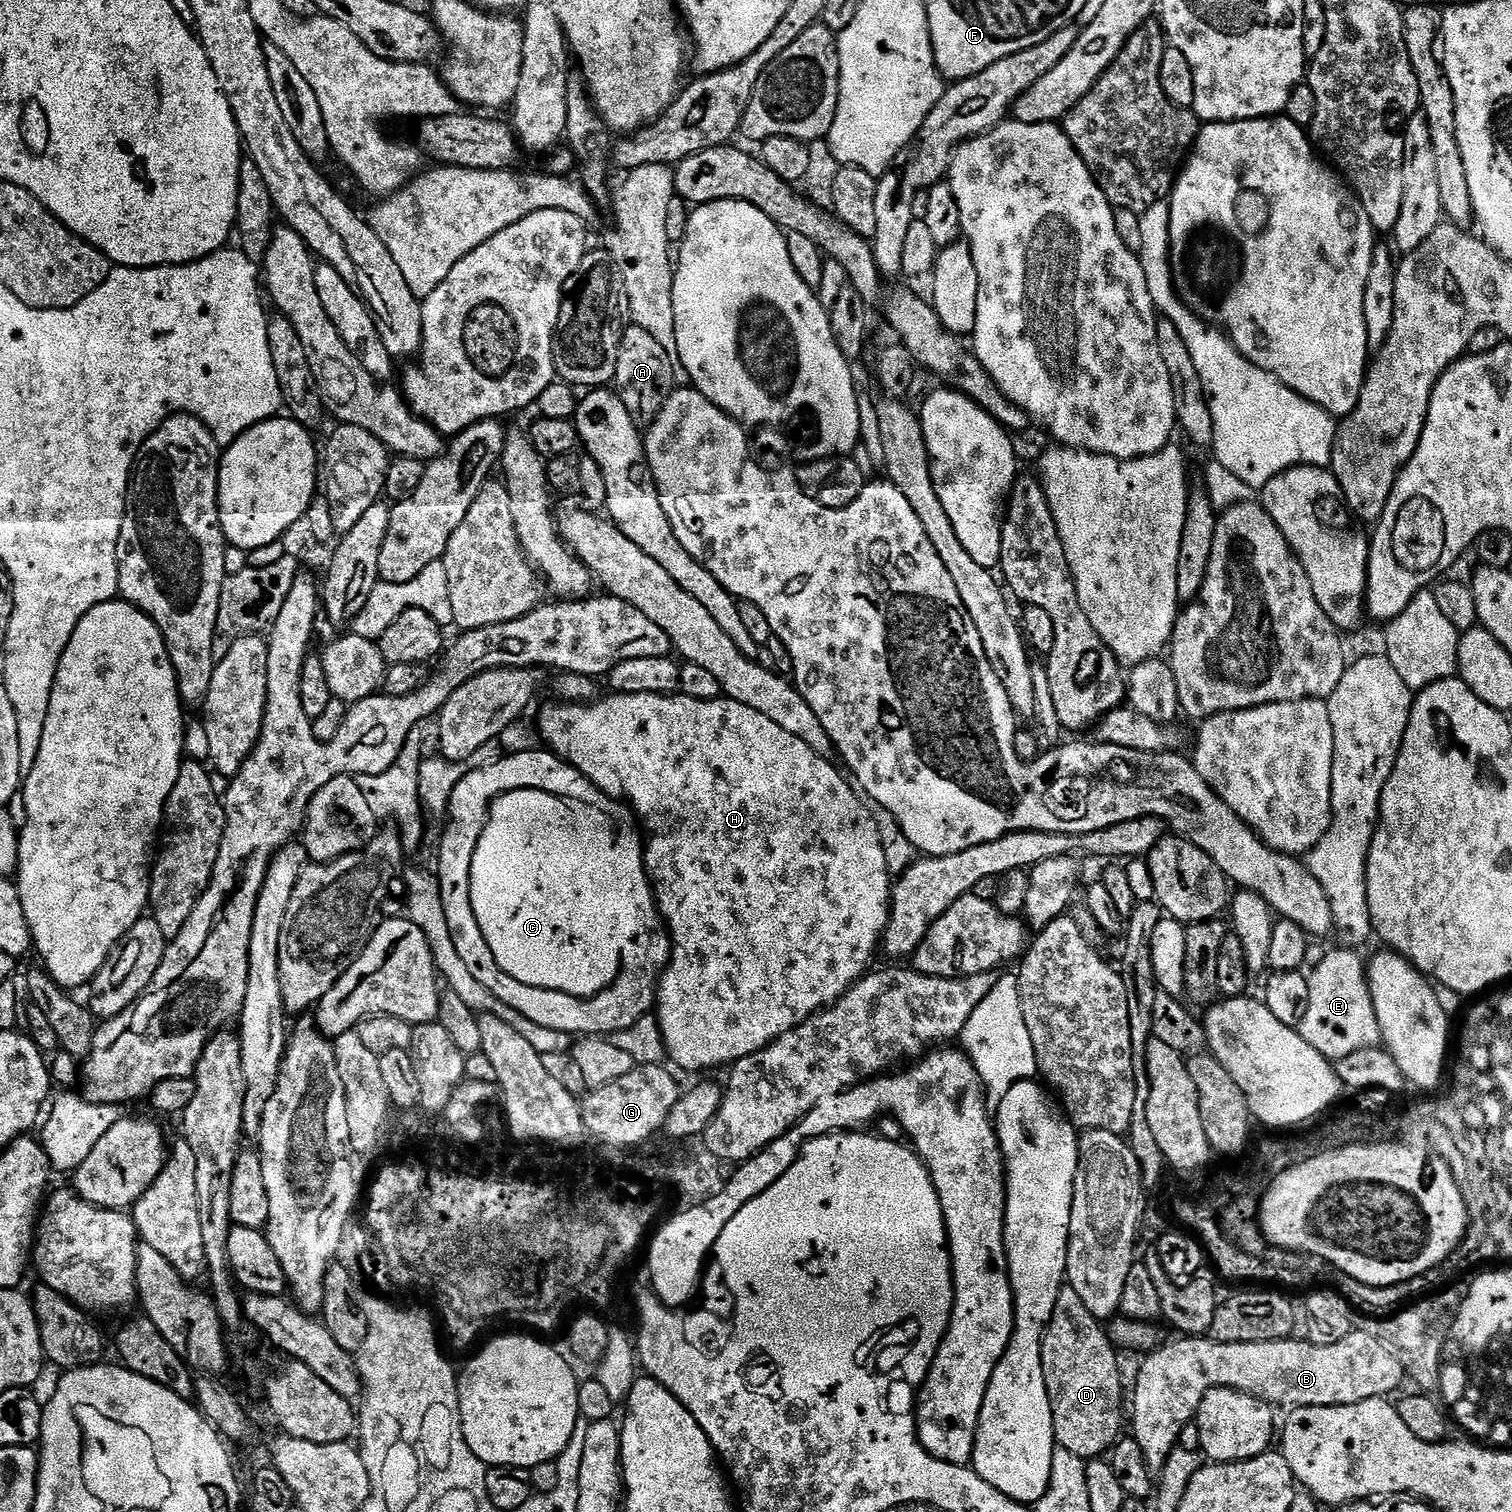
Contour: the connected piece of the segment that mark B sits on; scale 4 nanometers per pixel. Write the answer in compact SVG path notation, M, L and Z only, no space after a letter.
M1353 1331L1346 1338L1342 1338L1342 1342L1334 1342L1333 1344L1314 1344L1307 1338L1301 1338L1301 1340L1296 1340L1297 1338L1287 1338L1252 1342L1226 1342L1225 1344L1220 1344L1218 1341L1205 1338L1200 1334L1188 1334L1180 1339L1184 1340L1169 1339L1167 1342L1161 1344L1156 1351L1147 1353L1147 1355L1141 1359L1144 1361L1140 1364L1140 1373L1136 1376L1136 1385L1134 1385L1133 1388L1131 1385L1130 1388L1130 1436L1131 1439L1138 1442L1138 1446L1142 1446L1142 1454L1146 1458L1149 1470L1154 1474L1158 1474L1166 1466L1166 1460L1170 1458L1170 1454L1179 1445L1180 1431L1187 1423L1195 1421L1198 1406L1210 1388L1236 1388L1240 1392L1257 1396L1259 1400L1263 1400L1266 1404L1273 1406L1279 1406L1279 1404L1281 1404L1284 1410L1291 1410L1294 1408L1313 1408L1314 1406L1322 1406L1323 1408L1326 1406L1346 1406L1347 1404L1357 1404L1363 1400L1388 1398L1393 1395L1391 1392L1394 1391L1403 1380L1406 1380L1404 1365L1400 1363L1400 1357L1396 1355L1395 1351L1389 1348L1384 1341L1378 1339L1377 1336L1371 1336L1365 1332Z

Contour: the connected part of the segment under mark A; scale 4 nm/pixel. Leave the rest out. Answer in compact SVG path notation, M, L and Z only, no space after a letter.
M635 326L624 329L622 342L618 346L618 366L614 391L622 406L626 406L630 418L634 418L636 427L646 430L658 418L662 406L676 388L672 362L674 357L662 350L662 345L647 330Z

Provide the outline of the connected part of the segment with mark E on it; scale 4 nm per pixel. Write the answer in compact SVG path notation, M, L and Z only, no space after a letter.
M1339 946L1333 950L1325 951L1322 962L1307 973L1308 985L1310 986L1310 1010L1306 1010L1306 1018L1302 1025L1302 1035L1306 1042L1315 1044L1319 1052L1327 1055L1328 1059L1335 1062L1341 1056L1354 1054L1358 1050L1367 1048L1379 1048L1382 1041L1380 1039L1380 1026L1378 1024L1378 1014L1374 1008L1374 998L1368 985L1368 970L1365 957L1360 957L1359 951L1348 946Z

